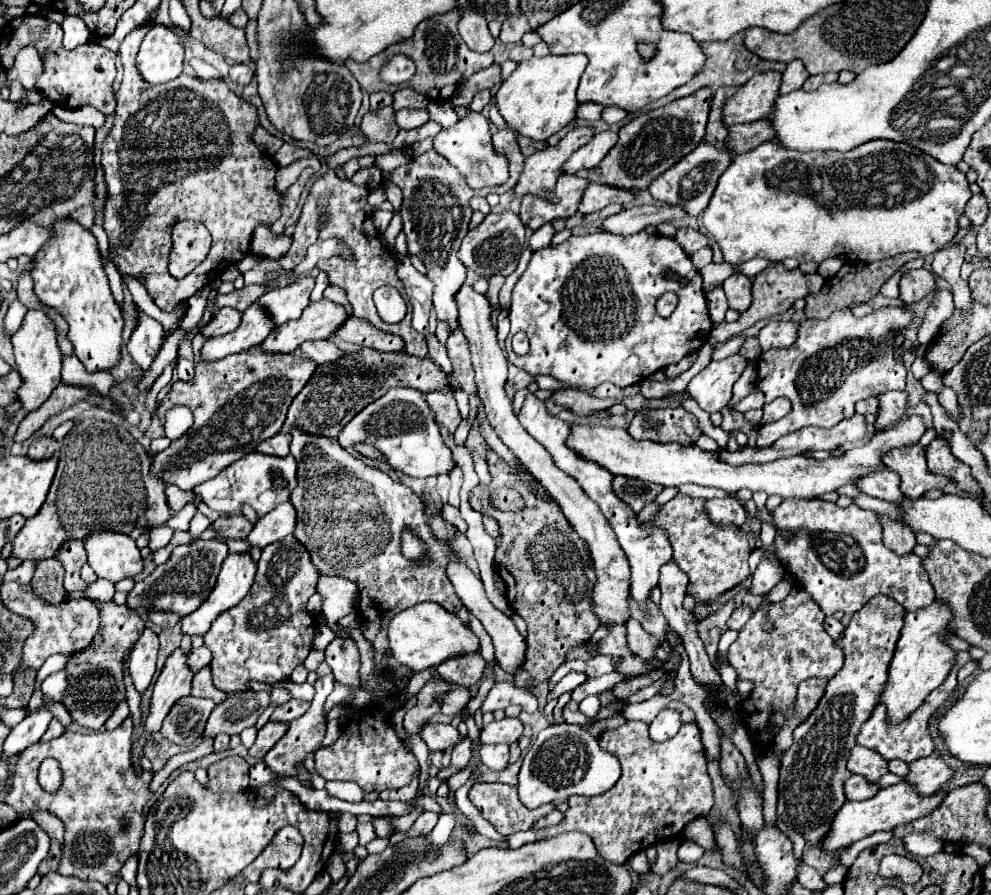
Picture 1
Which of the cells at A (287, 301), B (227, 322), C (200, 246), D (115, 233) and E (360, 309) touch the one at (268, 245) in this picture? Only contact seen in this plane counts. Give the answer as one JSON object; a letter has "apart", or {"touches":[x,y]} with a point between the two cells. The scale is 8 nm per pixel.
{"A":"apart","B":"apart","C":"apart","D":{"touches":[254,231]},"E":{"touches":[286,251]}}

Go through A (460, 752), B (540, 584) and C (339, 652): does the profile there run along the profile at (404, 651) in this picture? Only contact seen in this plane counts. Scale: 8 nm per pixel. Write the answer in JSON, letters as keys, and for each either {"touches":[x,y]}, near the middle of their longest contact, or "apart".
{"A":"apart","B":"apart","C":"apart"}

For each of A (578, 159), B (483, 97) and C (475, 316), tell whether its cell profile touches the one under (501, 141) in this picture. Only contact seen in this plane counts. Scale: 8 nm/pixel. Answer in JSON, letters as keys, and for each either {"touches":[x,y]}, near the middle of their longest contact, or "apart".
{"A":"apart","B":"apart","C":{"touches":[456,305]}}

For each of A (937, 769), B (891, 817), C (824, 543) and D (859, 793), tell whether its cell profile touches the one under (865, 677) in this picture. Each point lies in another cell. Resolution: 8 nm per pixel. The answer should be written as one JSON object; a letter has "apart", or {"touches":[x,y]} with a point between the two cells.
{"A":"apart","B":{"touches":[831,824]},"C":{"touches":[880,594]},"D":{"touches":[844,789]}}

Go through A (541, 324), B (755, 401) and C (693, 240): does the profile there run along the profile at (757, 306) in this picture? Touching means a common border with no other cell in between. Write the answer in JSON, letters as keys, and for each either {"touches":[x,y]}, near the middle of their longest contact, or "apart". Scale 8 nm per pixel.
{"A":{"touches":[710,331]},"B":"apart","C":"apart"}

